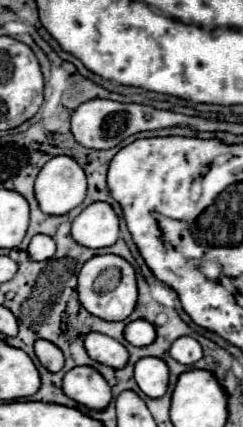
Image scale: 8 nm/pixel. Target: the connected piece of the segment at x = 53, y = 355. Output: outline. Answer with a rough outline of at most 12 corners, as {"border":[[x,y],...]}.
{"border":[[35,342],[35,354],[49,372],[63,368],[63,352],[47,342]]}

